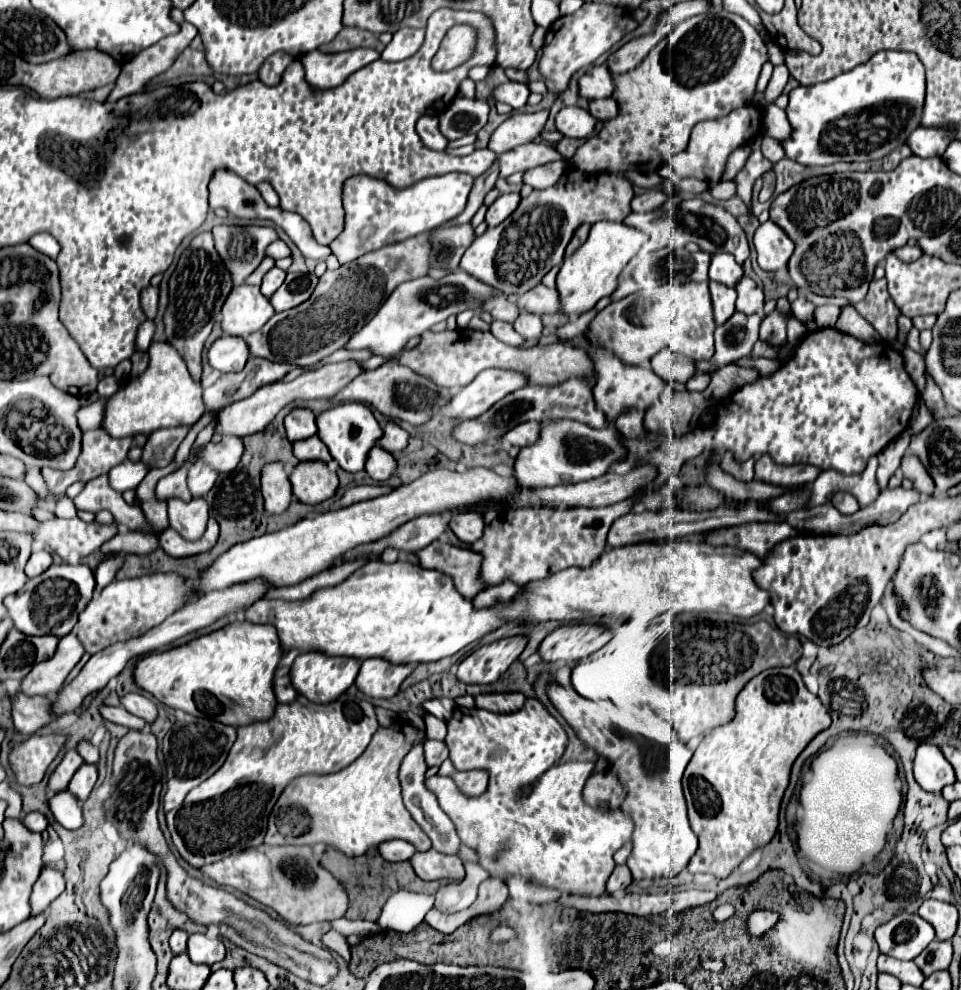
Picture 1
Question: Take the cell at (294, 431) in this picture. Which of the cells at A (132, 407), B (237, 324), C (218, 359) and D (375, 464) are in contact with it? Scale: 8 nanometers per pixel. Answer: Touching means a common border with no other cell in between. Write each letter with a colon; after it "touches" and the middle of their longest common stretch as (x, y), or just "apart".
A: apart
B: apart
C: apart
D: apart

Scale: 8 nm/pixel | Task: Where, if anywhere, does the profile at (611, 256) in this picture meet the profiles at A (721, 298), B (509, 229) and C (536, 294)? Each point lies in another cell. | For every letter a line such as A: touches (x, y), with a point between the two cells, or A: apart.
A: apart
B: touches (605, 220)
C: touches (559, 299)

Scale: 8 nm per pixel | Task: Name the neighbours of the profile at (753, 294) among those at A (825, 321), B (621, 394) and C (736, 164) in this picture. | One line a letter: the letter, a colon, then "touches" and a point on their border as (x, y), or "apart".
A: apart
B: apart
C: apart

